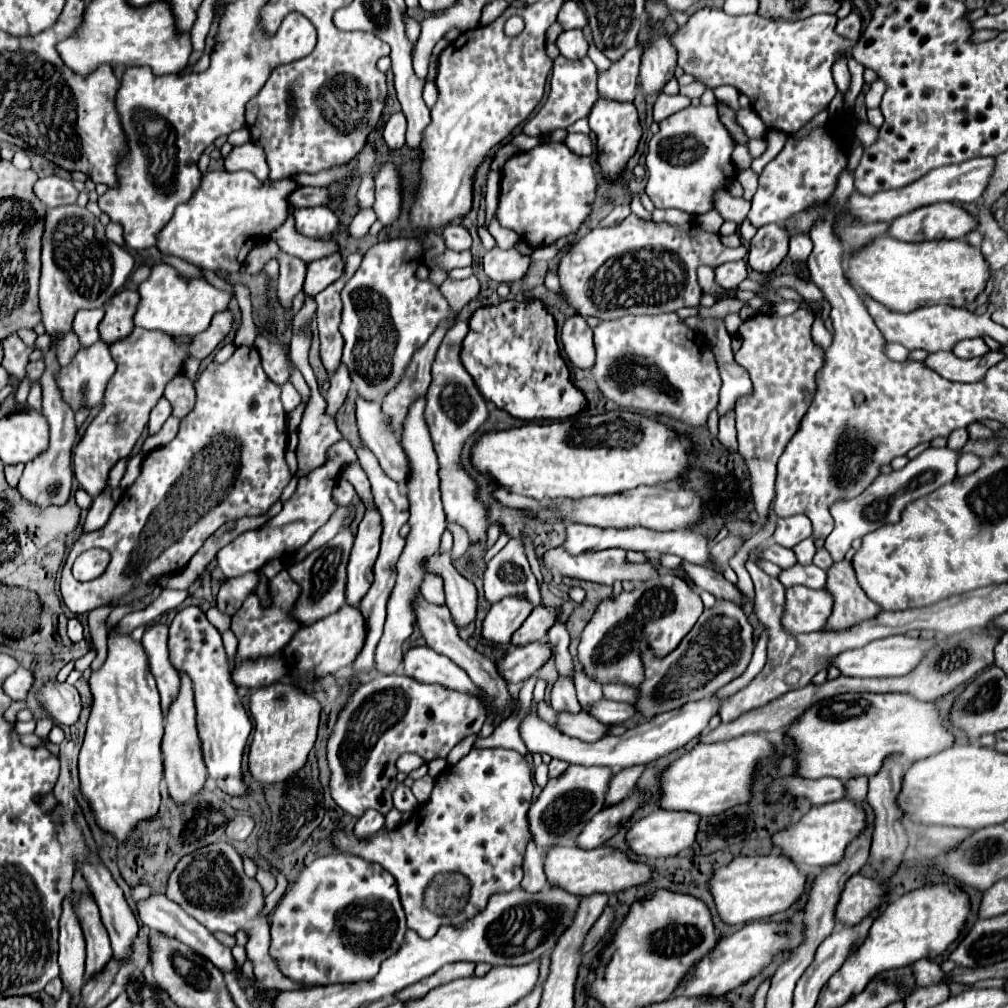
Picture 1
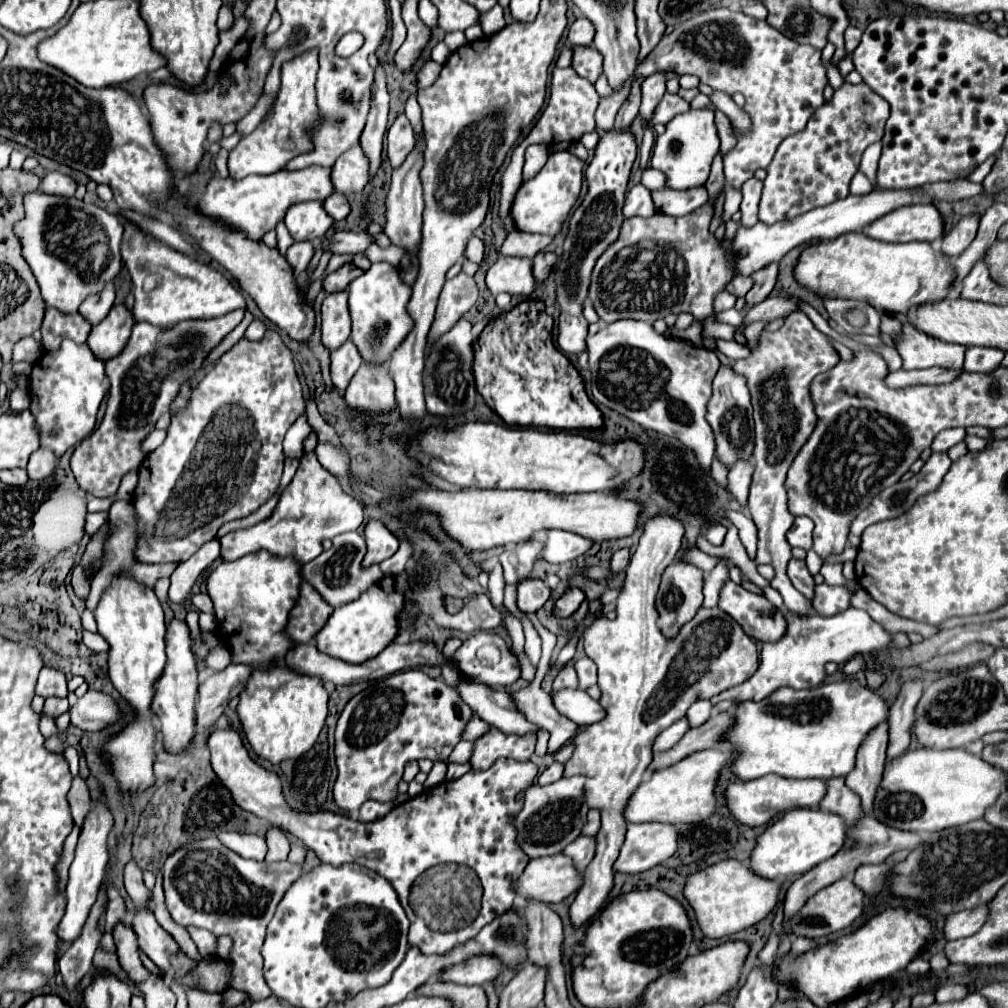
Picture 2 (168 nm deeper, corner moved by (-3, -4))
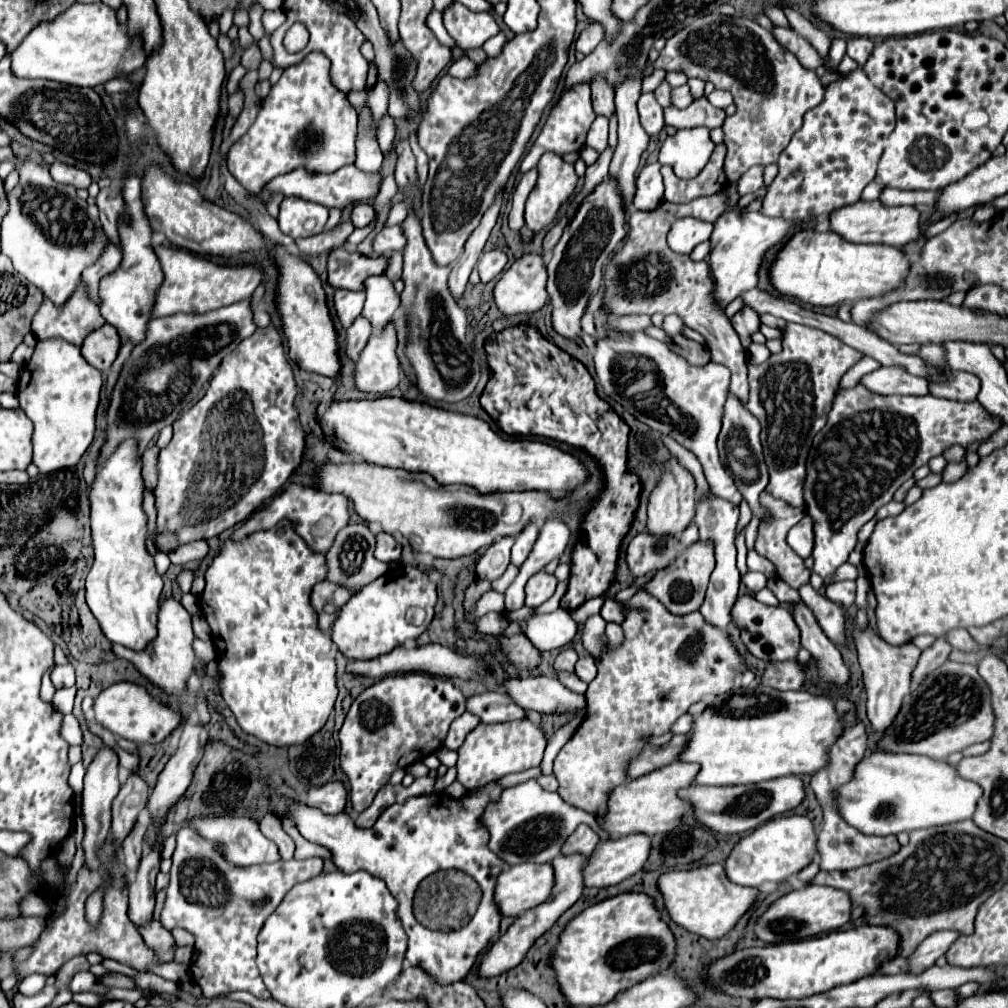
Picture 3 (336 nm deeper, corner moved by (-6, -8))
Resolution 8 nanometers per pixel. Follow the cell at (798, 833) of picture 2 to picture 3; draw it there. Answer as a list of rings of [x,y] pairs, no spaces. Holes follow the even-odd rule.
[[[804,815],[776,817],[766,825],[758,827],[748,837],[740,839],[740,843],[732,849],[724,867],[728,877],[738,885],[760,887],[766,881],[780,883],[788,877],[796,875],[804,867],[808,867],[818,855],[818,833],[814,829],[814,821]]]

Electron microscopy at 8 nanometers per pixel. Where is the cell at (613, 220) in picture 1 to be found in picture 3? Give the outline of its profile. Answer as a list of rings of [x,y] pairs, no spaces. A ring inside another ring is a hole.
[[[648,163],[638,179],[636,179],[636,193],[632,199],[632,207],[640,211],[656,209],[664,201],[664,185],[660,175],[660,163]]]

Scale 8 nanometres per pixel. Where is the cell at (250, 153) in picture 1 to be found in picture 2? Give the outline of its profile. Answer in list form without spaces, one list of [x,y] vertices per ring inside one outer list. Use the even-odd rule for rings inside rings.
[[[309,49],[303,55],[297,55],[291,61],[285,61],[281,67],[281,85],[277,97],[263,117],[259,127],[245,135],[235,149],[229,151],[229,175],[233,179],[243,179],[251,173],[269,175],[283,169],[293,157],[309,153],[313,149],[313,131],[323,123],[315,101],[315,75],[317,75],[317,49]]]

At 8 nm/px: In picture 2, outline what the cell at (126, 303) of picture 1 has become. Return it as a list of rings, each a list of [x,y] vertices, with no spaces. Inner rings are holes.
[[[115,305],[109,315],[91,329],[87,339],[91,353],[101,361],[109,361],[111,357],[115,357],[129,341],[133,323],[135,321],[131,311],[127,311],[125,305]]]

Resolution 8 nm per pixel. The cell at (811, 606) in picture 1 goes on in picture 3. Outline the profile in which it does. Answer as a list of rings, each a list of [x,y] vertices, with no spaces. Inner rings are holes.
[[[840,581],[840,583],[828,585],[826,597],[830,601],[834,601],[836,605],[840,605],[842,609],[850,609],[850,605],[854,605],[854,597],[856,597],[856,583],[854,581]]]

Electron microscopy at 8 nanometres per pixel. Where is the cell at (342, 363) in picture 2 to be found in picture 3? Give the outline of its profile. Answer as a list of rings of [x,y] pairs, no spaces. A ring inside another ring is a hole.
[[[358,317],[354,321],[354,325],[350,325],[350,329],[346,331],[346,357],[350,361],[358,361],[360,357],[360,351],[364,349],[364,345],[368,343],[368,337],[370,337],[372,329],[370,329],[370,323],[364,319],[364,317]]]

